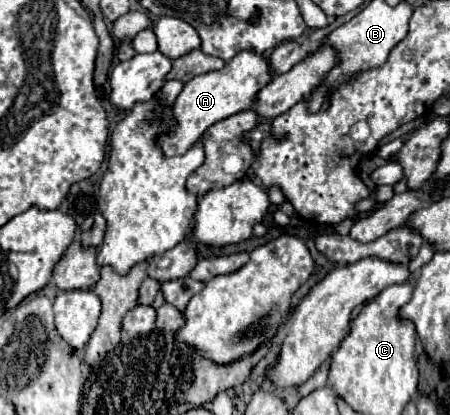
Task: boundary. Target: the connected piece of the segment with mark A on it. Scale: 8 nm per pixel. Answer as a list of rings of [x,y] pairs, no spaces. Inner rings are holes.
[[[243,50],[237,56],[233,56],[233,60],[229,60],[221,70],[199,74],[193,80],[189,80],[175,100],[175,118],[179,118],[179,130],[175,130],[175,134],[171,134],[167,142],[163,142],[165,156],[185,154],[211,124],[237,112],[249,110],[255,104],[259,90],[265,88],[273,78],[275,72],[263,54]]]

